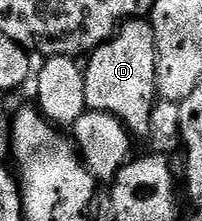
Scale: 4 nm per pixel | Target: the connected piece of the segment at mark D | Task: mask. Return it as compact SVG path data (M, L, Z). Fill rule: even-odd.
M148 19L127 20L106 44L88 57L85 69L86 109L110 112L124 122L134 137L150 135L151 110L157 94L157 47ZM89 63L89 64L88 64Z

